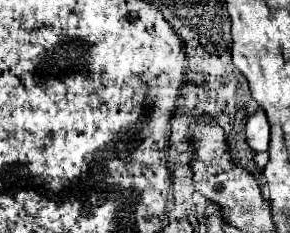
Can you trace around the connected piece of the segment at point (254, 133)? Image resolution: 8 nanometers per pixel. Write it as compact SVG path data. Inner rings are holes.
M261 109L247 119L247 143L253 151L267 151L269 147L269 121Z

